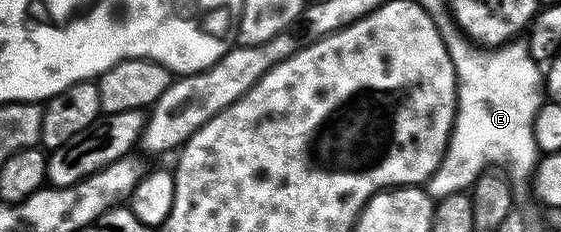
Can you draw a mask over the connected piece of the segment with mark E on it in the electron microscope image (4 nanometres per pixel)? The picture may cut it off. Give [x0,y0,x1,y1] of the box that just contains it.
[427,37,543,201]

